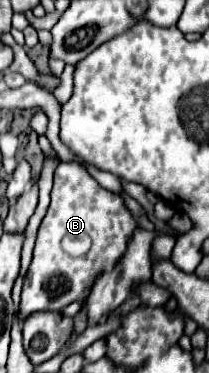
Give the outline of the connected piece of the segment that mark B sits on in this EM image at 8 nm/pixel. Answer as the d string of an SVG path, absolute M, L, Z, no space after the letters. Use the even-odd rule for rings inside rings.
M61 162L55 168L49 210L39 226L33 260L25 276L19 322L39 310L63 310L67 304L83 298L93 286L95 276L109 270L123 256L123 246L135 230L135 220L119 194L99 186L85 168L75 162Z

